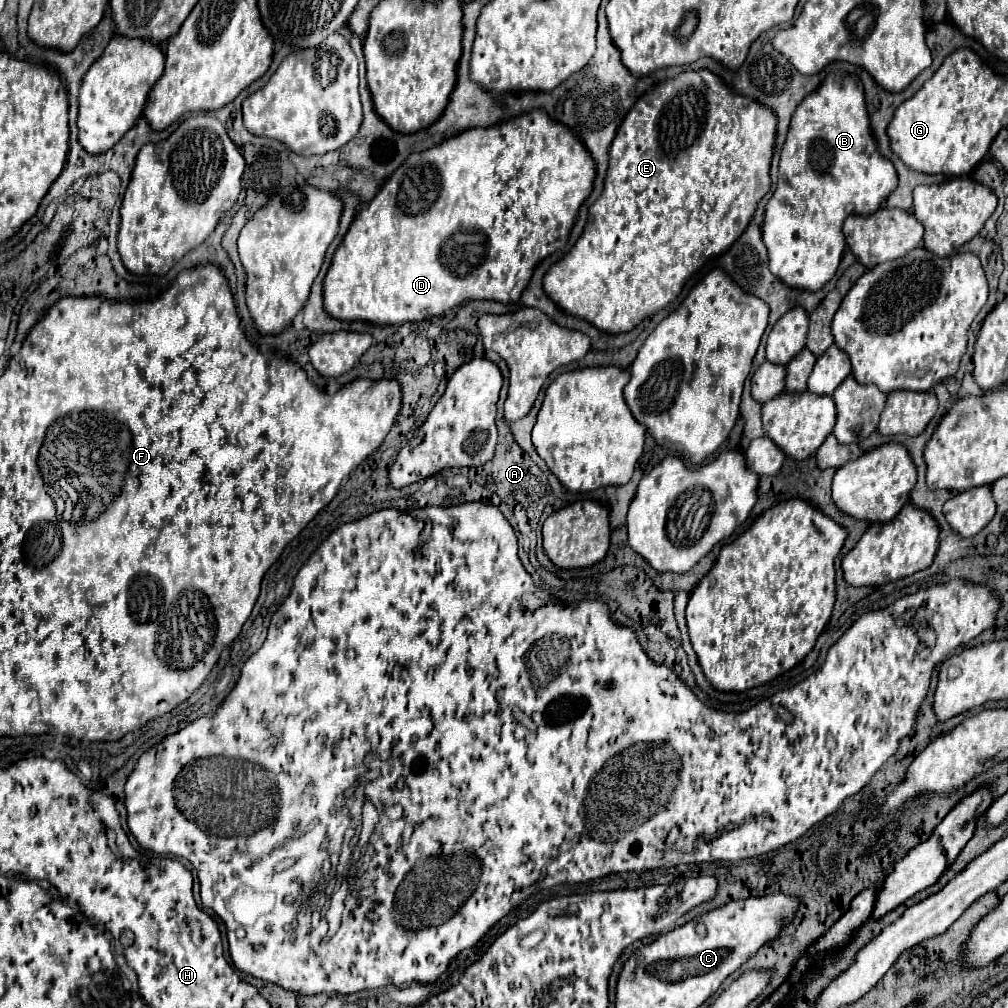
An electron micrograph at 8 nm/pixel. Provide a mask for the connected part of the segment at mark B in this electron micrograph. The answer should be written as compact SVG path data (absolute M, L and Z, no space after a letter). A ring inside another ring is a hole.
M827 75L827 79L809 93L793 113L781 153L777 189L767 201L763 243L769 253L771 273L795 289L817 291L823 287L835 275L843 255L845 237L841 227L845 217L849 217L849 203L855 213L871 215L885 203L887 195L895 189L895 183L895 167L883 159L871 133L861 79L855 75Z

